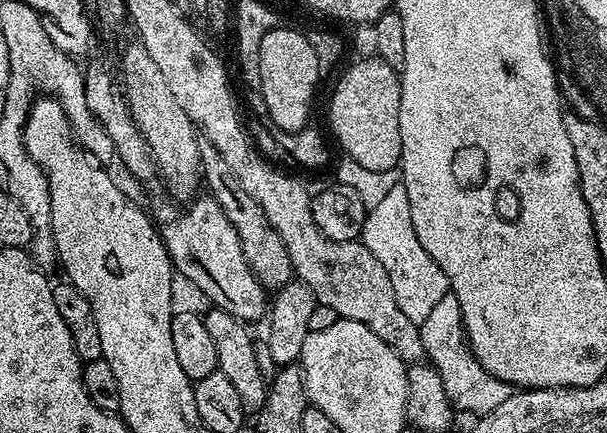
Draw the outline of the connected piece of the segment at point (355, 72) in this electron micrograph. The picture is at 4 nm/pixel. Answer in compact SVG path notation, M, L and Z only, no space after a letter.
M361 58L341 76L329 100L329 124L333 127L332 139L341 143L346 157L356 160L364 169L391 170L401 162L401 135L399 134L399 106L401 105L401 77L398 69L387 66L379 58Z

